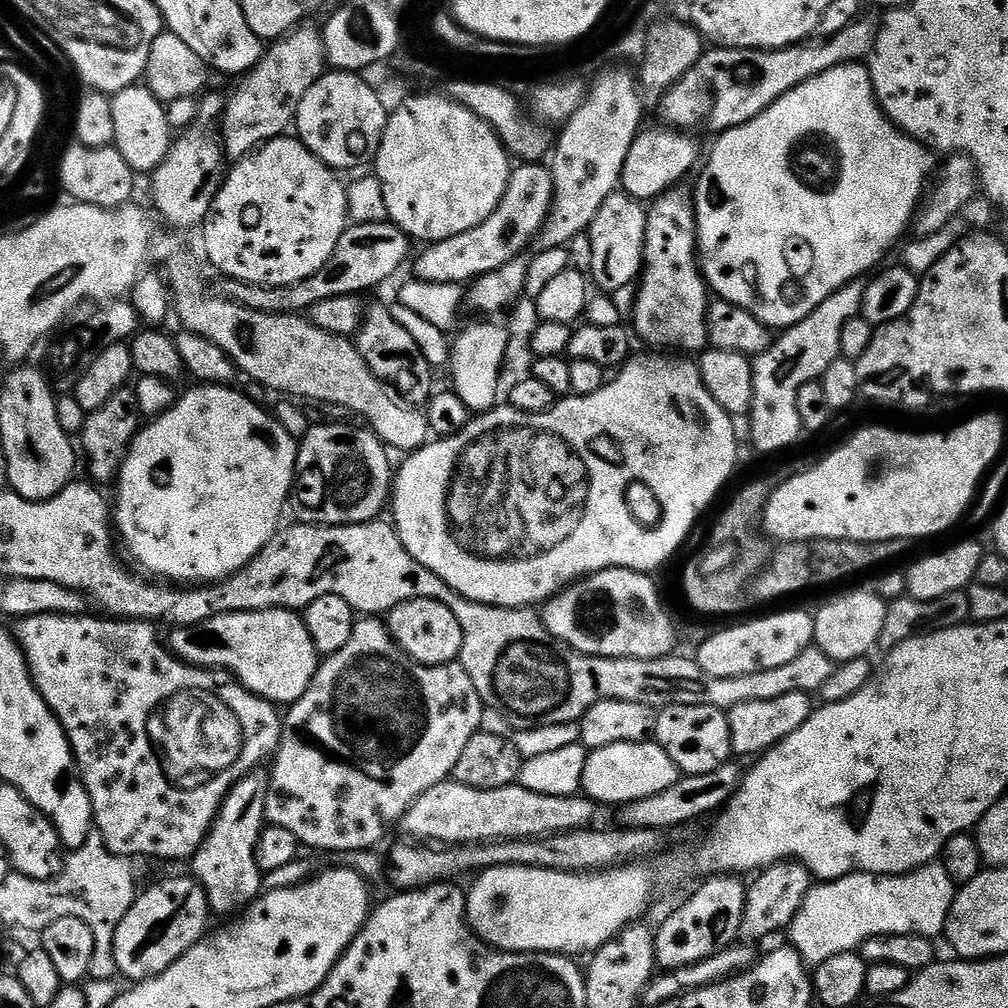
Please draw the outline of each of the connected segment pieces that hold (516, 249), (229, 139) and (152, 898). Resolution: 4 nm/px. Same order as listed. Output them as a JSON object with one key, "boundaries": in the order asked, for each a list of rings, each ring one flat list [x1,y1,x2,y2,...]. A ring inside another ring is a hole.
{"boundaries":[[[524,162,519,165,508,179,506,194,502,194,502,202,474,230,466,230,466,234,454,234,454,238,434,240,416,260,415,279,422,283,454,283,461,286,475,282,480,277,506,266,521,255,520,251,531,240,539,237,549,213,554,205,554,187,552,174,540,162]],[[304,24,266,51,263,59,245,77,238,92,231,98,224,118,225,151,235,159,255,151,261,144,283,135,295,117,296,107,306,90,326,70,326,49,321,31],[233,155,233,156,232,156]],[[187,879,164,880,145,892,143,889,122,918,114,934,113,958,117,973,121,977,124,975,128,982,153,980,171,964,178,962,178,958,204,939,209,931,208,896,195,879]]]}

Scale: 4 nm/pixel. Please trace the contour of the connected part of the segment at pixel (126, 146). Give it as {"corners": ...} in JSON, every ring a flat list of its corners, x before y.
{"corners":[[133,86,115,93,111,97,112,113,114,114,114,145,126,158,133,173,151,174,166,158,174,143,174,129,168,124,165,105,146,86]]}

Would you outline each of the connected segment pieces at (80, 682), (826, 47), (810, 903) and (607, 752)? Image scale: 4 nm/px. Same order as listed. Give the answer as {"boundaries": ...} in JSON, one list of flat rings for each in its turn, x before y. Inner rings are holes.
{"boundaries":[[[85,614,82,616,25,616,19,621,20,624,14,628,14,635,24,650,24,656,28,659,28,668,32,672,32,680,36,683,36,688,42,694,44,701,50,706,50,710,60,719,61,726,64,727,64,733,68,735,68,740,72,744,72,753,76,756,78,771,81,780,84,781,86,790,90,794,92,803,92,819,94,828,101,832,106,846,114,855,138,858,138,856,153,856,156,860,184,860,191,861,196,851,202,847,208,833,212,831,213,824,216,823,216,817,222,805,224,797,231,792,242,777,247,776,249,772,259,769,264,759,271,757,280,746,280,734,282,731,282,716,277,705,270,700,263,700,260,696,255,696,253,692,248,691,243,684,237,682,229,673,223,670,209,670,207,668,193,668,191,664,185,664,183,660,176,659,171,651,156,637,155,623,146,620,117,620,115,618,101,618,99,615],[182,694,210,694,214,700,218,700,220,706,224,706,224,712,230,712,238,724,238,754,234,756,232,762,236,764,236,772,224,774,218,782,210,786,184,786,184,784,166,784,166,748,164,742,160,740,160,734,156,732,156,724,162,724,162,732,168,732,164,726,164,716,168,704,182,696]],[[857,18,846,30,838,30,838,34,821,39,821,44,801,42,790,48,774,48,771,50,757,50,754,48,721,48,713,47,705,51,695,66,673,86,669,92,664,93,664,114,673,127,692,130,692,127,705,128,708,132,719,134,729,128,737,128,750,122,758,114,762,114,782,94,794,90,802,82,822,74,826,70,834,70,843,64,854,64,863,61,872,55,872,48,876,44,878,31,877,21]],[[940,862,926,864,922,868,917,868,914,872,907,872,904,876,876,876,873,872,852,872,849,876,843,876,837,880,817,883,808,891,806,898,802,902,802,906,798,910,798,914,792,920,790,935,796,939,794,944,800,955,805,958,811,958,813,956,813,961,816,962,825,960,831,956,837,956,839,952,849,951,853,947,852,940,856,940,855,942,863,942,871,940,873,936,926,936,936,938,936,935,939,937,943,933,946,922,948,921,948,915,952,909,953,895,954,885,952,879,950,878,950,874,946,874,943,863]],[[618,742,589,751,580,787,583,795,590,800,595,800,597,805,623,806,633,804,642,798,650,798,654,794,662,794,662,790,670,790,670,786,674,786,674,782,678,782,681,775,680,767,672,761,670,754,666,754,666,750,659,744]]]}

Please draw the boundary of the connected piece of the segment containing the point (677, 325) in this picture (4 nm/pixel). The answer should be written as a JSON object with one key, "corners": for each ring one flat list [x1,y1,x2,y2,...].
{"corners":[[669,190,662,196,657,196,654,203,651,205,650,211,648,212,648,230,647,236,644,239,644,269,642,272,642,279,639,281,638,287,640,290,635,293,635,307,634,317,636,316,636,330,634,328,635,335,640,335,642,339,648,344,653,344,653,349,656,350,679,350,684,354,692,354,688,352,696,352,700,354,709,347,708,342,708,305,710,303,710,289,705,281,704,273,698,267,698,237,696,234,696,214,693,205,684,196,679,196,679,191]]}

